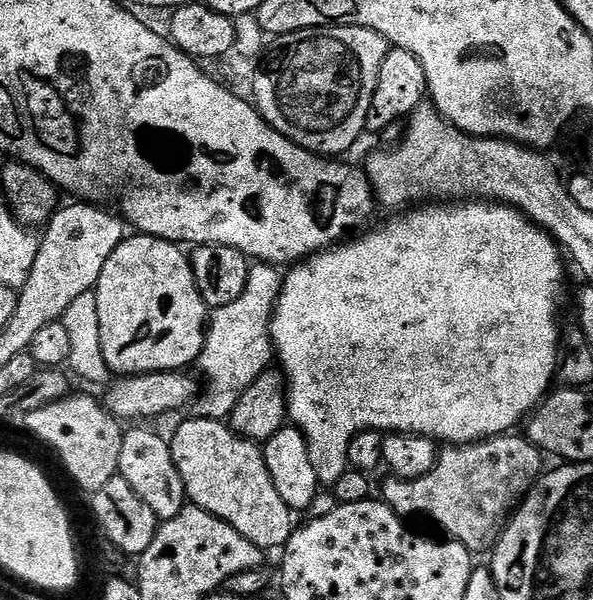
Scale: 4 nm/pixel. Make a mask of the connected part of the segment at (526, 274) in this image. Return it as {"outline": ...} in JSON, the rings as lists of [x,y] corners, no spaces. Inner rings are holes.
{"outline":[[[439,200],[396,214],[399,214],[396,218],[387,218],[380,226],[372,225],[358,236],[292,265],[283,274],[283,287],[275,301],[275,315],[271,317],[271,344],[285,379],[287,417],[303,431],[309,460],[313,460],[313,472],[317,472],[317,480],[327,488],[334,487],[336,480],[348,470],[347,445],[357,432],[377,430],[416,434],[452,446],[482,442],[484,438],[495,438],[498,434],[514,431],[514,426],[519,421],[520,425],[543,401],[557,378],[557,367],[561,361],[559,293],[563,290],[565,263],[559,243],[519,210],[490,200]]]}

